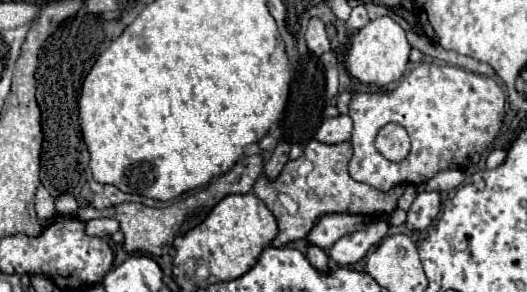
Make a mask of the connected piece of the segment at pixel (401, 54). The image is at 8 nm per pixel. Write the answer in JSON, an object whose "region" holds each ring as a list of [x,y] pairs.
{"region":[[[381,16],[377,20],[371,20],[365,28],[357,32],[355,38],[351,38],[351,50],[347,54],[345,70],[351,78],[357,78],[361,82],[373,82],[377,86],[387,86],[391,82],[397,82],[407,64],[409,64],[411,44],[407,40],[407,32],[389,16]]]}

